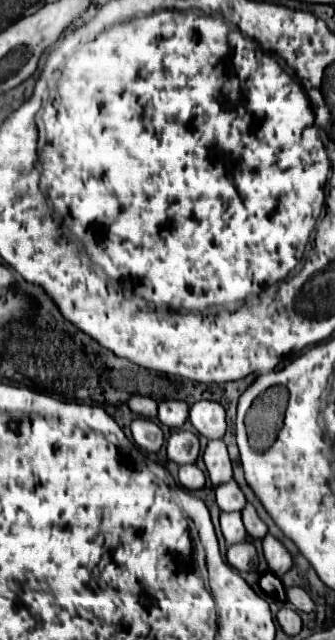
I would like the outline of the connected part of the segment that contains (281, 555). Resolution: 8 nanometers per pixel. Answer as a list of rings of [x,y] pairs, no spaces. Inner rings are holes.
[[[267,535],[267,539],[263,539],[263,555],[267,559],[269,569],[277,577],[283,577],[291,569],[291,565],[293,565],[289,551],[273,535]]]

